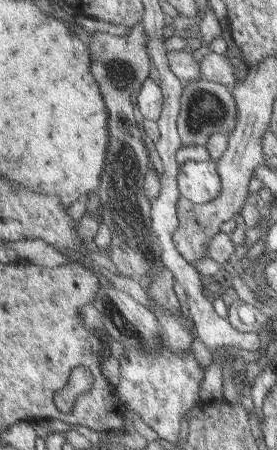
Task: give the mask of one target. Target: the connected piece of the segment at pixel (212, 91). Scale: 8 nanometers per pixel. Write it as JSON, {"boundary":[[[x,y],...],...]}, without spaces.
{"boundary":[[[206,79],[191,81],[183,88],[180,97],[181,107],[177,119],[177,132],[182,145],[204,146],[211,134],[228,136],[234,128],[236,107],[230,90],[224,85],[208,82]]]}

